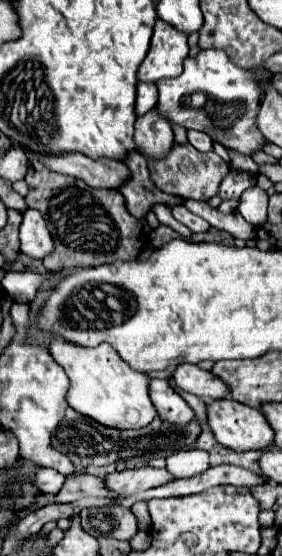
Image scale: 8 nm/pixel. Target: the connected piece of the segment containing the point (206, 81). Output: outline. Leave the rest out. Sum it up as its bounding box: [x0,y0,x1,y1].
[156,50,264,154]

